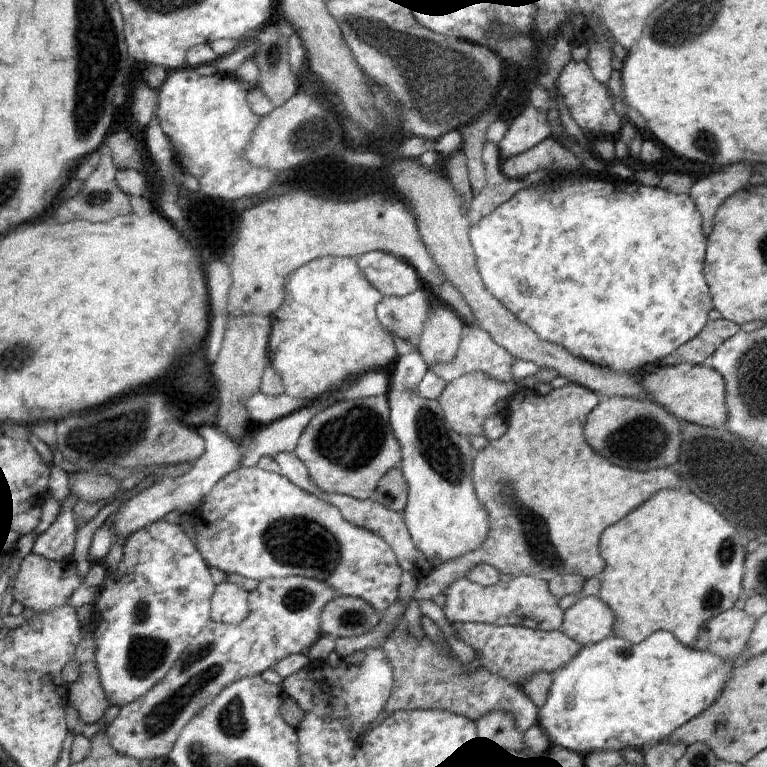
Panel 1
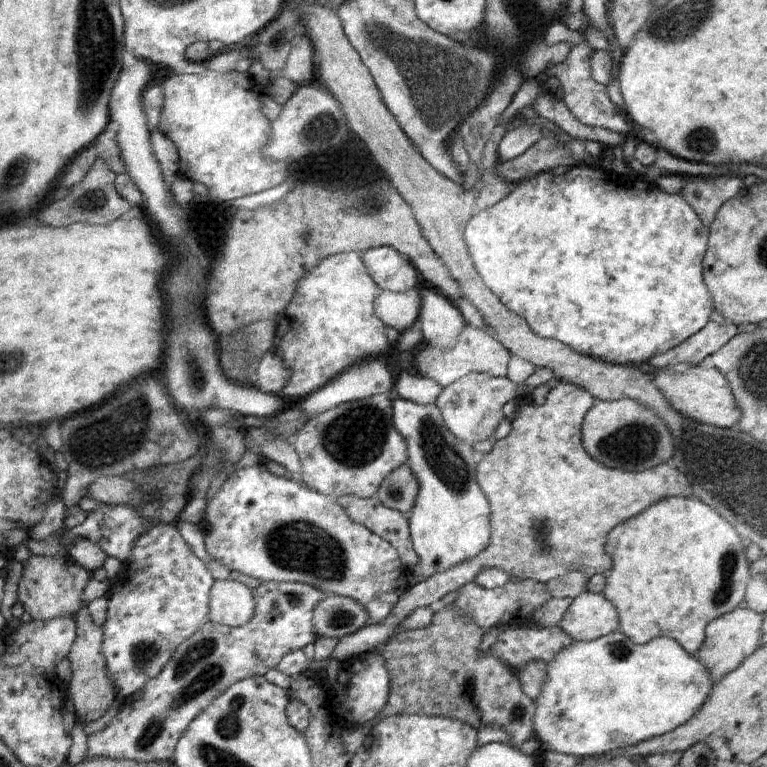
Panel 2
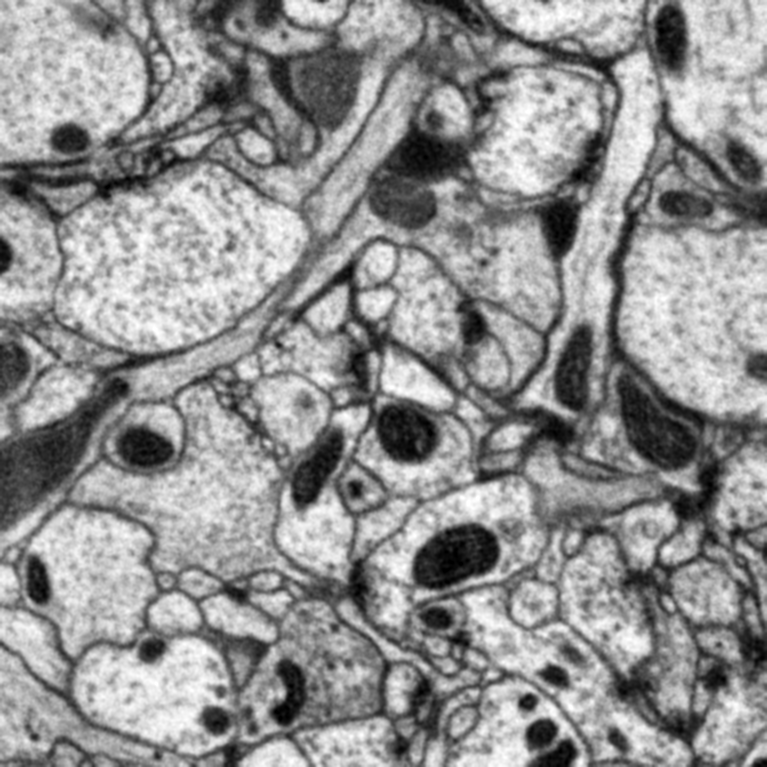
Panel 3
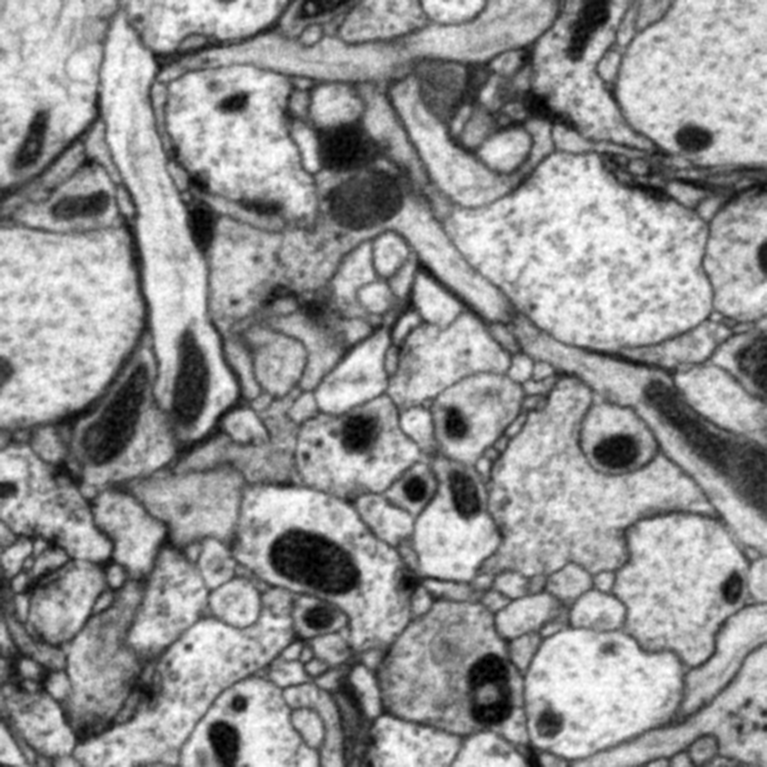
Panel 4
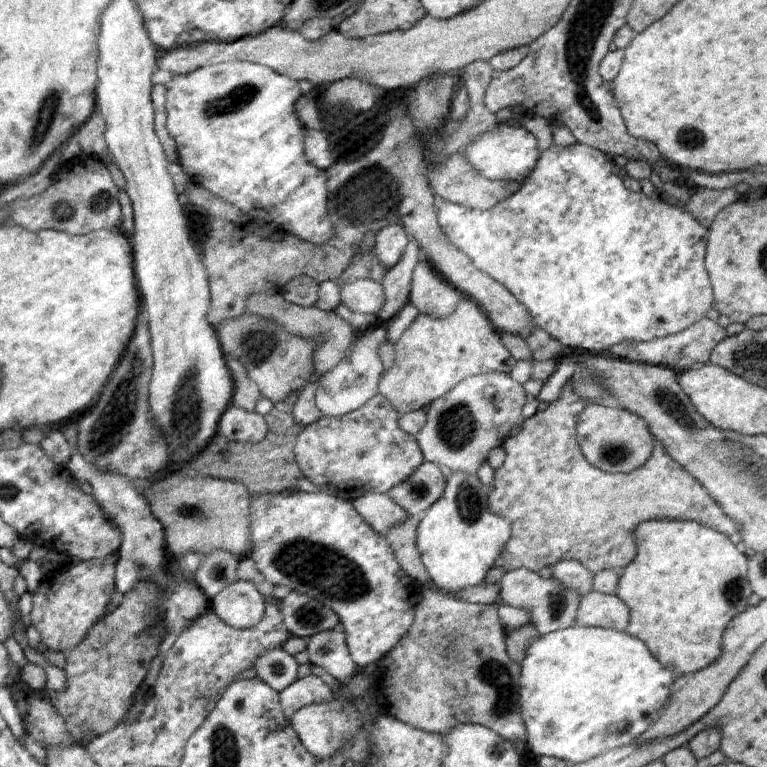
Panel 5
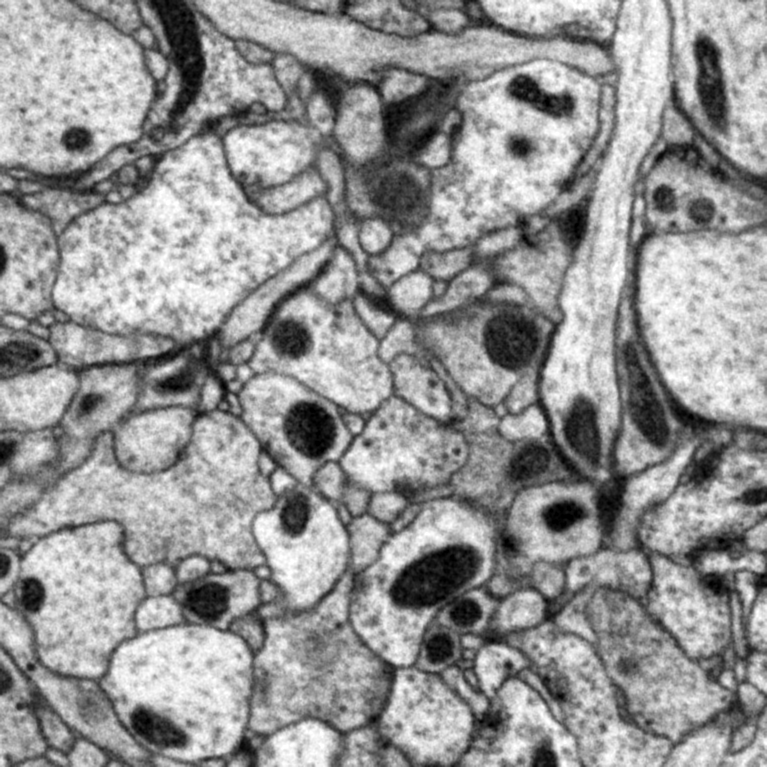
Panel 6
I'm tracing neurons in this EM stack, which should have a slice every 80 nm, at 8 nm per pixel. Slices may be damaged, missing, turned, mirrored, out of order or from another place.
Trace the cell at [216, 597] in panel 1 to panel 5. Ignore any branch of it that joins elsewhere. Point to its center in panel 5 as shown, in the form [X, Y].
[241, 604]

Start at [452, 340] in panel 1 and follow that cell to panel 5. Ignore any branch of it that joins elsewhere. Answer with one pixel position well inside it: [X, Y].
[431, 295]

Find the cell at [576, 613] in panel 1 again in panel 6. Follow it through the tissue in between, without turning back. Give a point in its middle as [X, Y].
[154, 613]

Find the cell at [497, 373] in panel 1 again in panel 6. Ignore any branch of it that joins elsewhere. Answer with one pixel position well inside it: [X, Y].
[328, 350]

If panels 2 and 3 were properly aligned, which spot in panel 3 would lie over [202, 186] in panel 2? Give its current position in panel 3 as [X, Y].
[564, 186]

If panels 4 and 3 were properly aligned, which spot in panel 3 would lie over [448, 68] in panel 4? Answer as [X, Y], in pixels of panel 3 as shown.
[318, 68]

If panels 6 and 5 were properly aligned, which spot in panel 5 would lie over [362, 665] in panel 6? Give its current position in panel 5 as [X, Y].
[404, 665]

